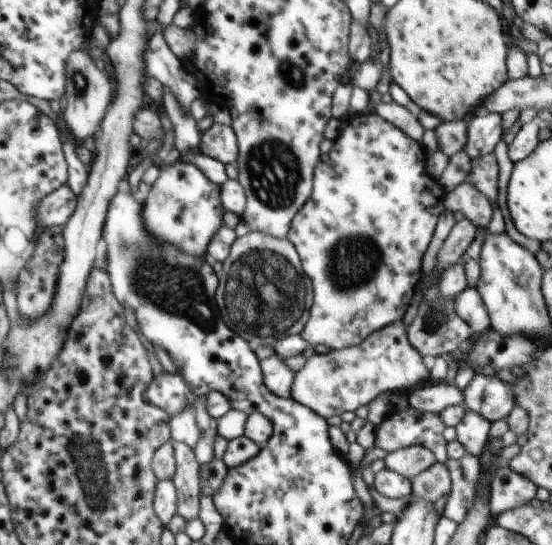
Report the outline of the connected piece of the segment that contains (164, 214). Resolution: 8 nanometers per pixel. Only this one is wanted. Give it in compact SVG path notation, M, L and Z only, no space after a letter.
M179 160L172 166L159 164L159 168L157 182L150 188L149 195L143 197L142 217L146 231L159 243L170 244L191 256L204 257L213 235L223 226L224 208L220 203L220 186L210 182L201 170L191 163Z

